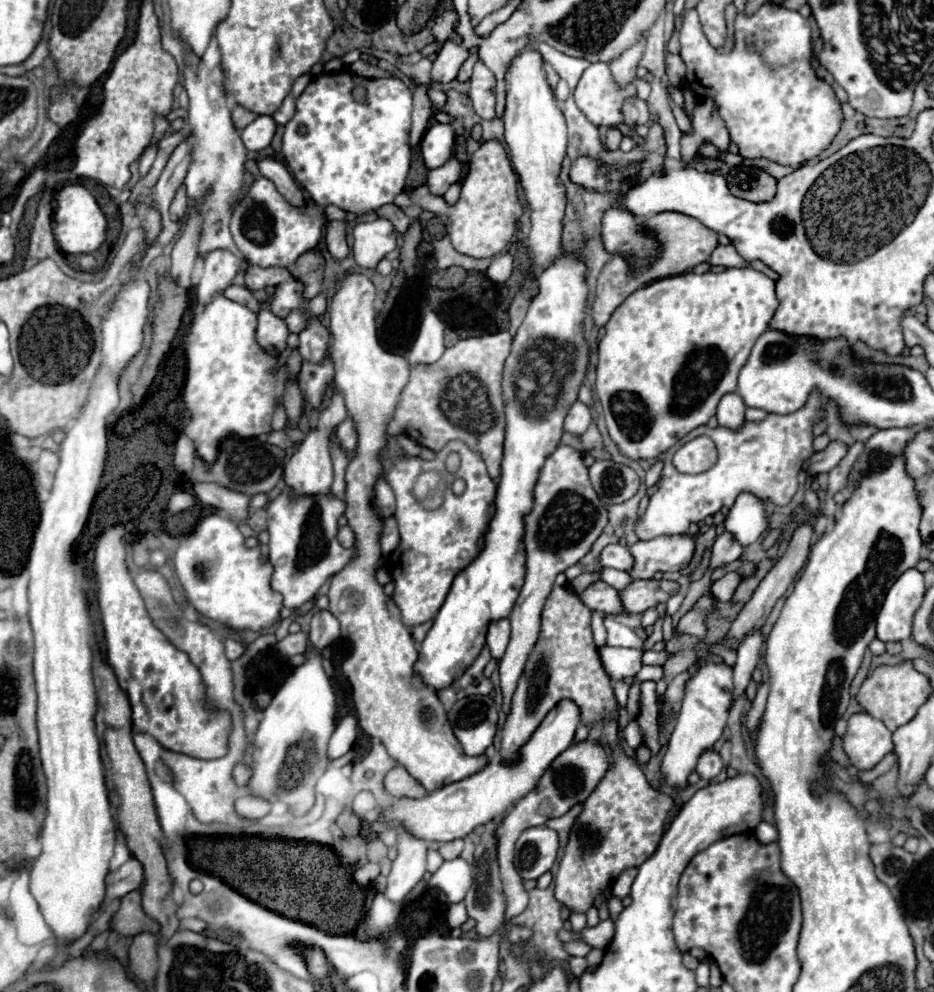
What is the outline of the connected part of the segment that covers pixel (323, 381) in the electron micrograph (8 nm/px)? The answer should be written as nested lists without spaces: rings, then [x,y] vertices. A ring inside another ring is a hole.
[[[326,357],[322,365],[314,365],[314,363],[302,363],[302,371],[300,371],[300,389],[306,397],[306,403],[310,407],[318,407],[322,403],[322,397],[326,393],[326,387],[330,387],[332,383],[332,361]]]

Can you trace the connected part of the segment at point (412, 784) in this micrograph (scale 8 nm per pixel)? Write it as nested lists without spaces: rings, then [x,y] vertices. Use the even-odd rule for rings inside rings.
[[[396,765],[396,769],[392,769],[386,779],[384,779],[384,785],[388,789],[388,793],[392,797],[414,797],[414,799],[420,799],[424,795],[428,795],[428,791],[402,767],[402,765]]]

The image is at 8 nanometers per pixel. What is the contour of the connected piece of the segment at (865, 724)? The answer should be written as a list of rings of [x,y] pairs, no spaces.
[[[854,713],[850,719],[848,719],[848,731],[842,739],[842,745],[844,745],[844,751],[846,755],[850,757],[852,765],[858,769],[858,771],[868,771],[872,769],[874,765],[878,765],[882,761],[884,755],[892,753],[894,751],[894,743],[892,743],[892,731],[878,719],[874,719],[872,715],[868,713]]]

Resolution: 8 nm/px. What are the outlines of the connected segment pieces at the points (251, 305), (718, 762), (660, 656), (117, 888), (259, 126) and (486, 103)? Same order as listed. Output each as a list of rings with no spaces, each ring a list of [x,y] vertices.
[[[232,285],[232,287],[228,287],[228,289],[224,291],[224,295],[226,295],[228,299],[232,299],[232,301],[238,301],[238,303],[246,305],[246,307],[248,307],[250,311],[254,311],[254,313],[260,311],[260,303],[256,301],[256,297],[252,295],[252,291],[250,291],[248,287],[236,287],[236,285]]]
[[[708,749],[704,751],[704,755],[698,759],[698,767],[696,767],[696,773],[702,777],[702,779],[714,779],[718,773],[722,771],[722,759],[716,751]]]
[[[646,651],[644,657],[642,657],[642,663],[644,663],[644,665],[664,665],[664,663],[668,661],[668,657],[670,657],[668,651],[660,651],[660,653],[656,653],[656,651]]]
[[[130,857],[118,871],[112,871],[106,879],[106,901],[112,897],[124,897],[130,891],[144,887],[144,867],[136,857]]]
[[[260,115],[248,127],[244,127],[244,131],[240,131],[240,137],[248,151],[260,153],[270,145],[274,131],[276,131],[276,121],[270,115]]]
[[[478,59],[470,77],[470,99],[474,105],[474,111],[482,117],[482,119],[494,119],[496,111],[496,95],[494,95],[494,85],[496,79],[492,75],[492,71]]]

